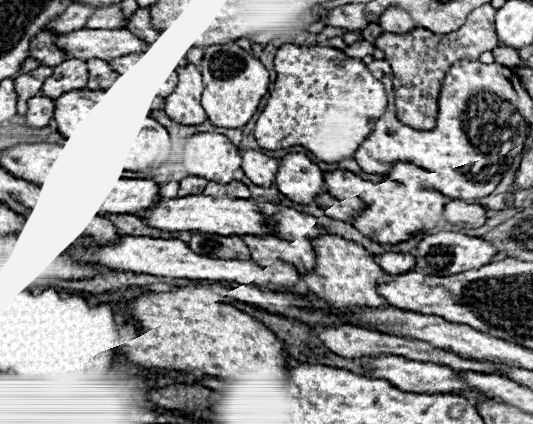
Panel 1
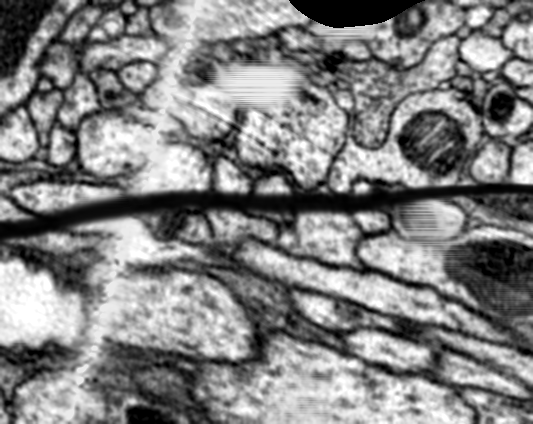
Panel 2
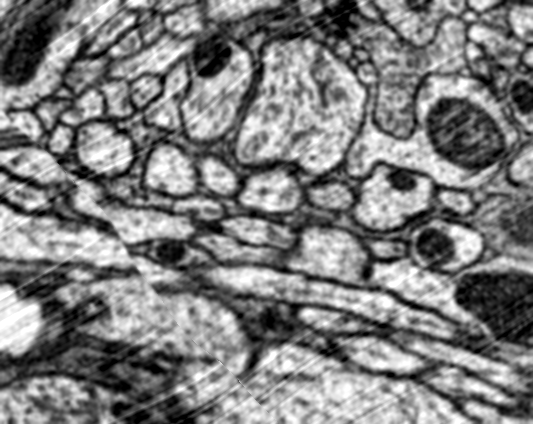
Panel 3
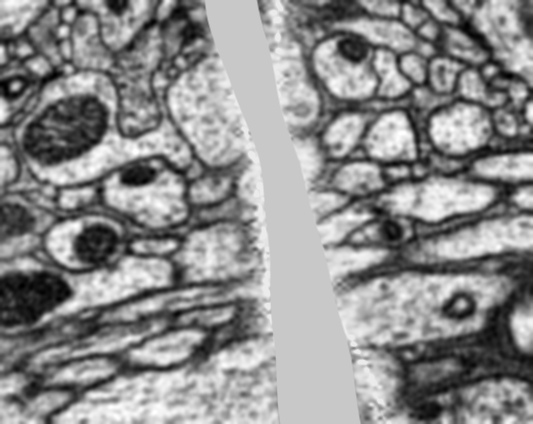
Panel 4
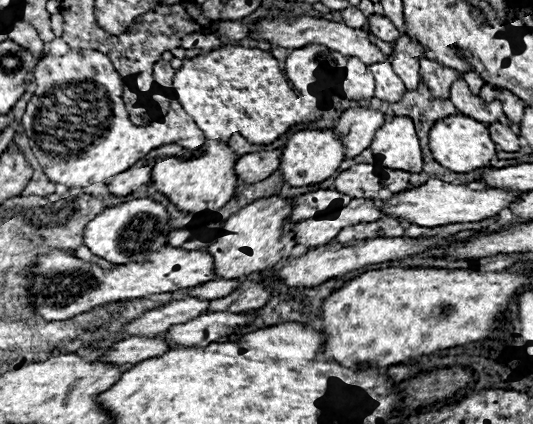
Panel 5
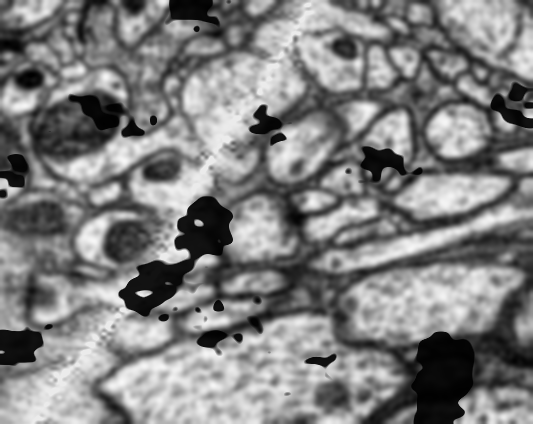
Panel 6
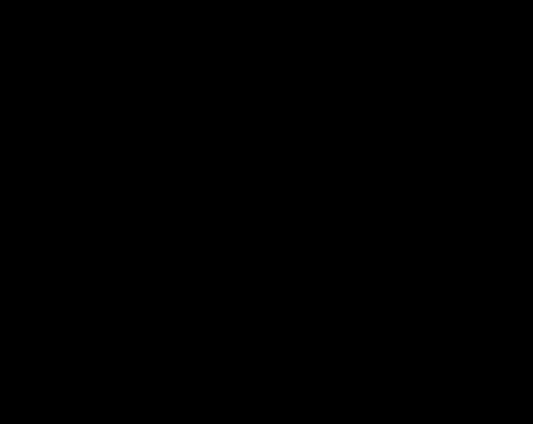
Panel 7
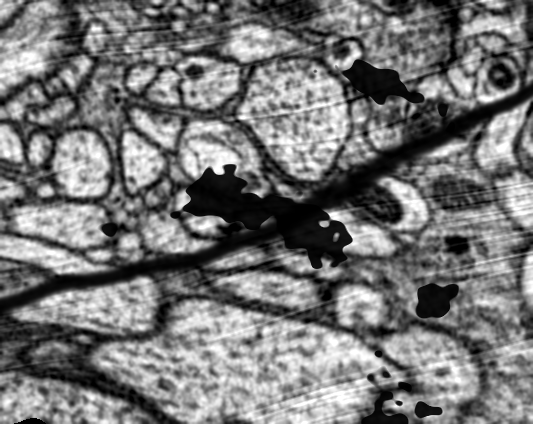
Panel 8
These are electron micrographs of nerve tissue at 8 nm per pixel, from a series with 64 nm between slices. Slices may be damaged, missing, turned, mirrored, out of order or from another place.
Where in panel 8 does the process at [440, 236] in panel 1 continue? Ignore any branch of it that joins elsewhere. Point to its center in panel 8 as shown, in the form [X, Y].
[389, 202]

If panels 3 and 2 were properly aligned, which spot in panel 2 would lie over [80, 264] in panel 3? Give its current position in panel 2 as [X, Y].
[96, 234]

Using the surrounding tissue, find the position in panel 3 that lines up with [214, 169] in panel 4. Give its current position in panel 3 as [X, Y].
[320, 174]

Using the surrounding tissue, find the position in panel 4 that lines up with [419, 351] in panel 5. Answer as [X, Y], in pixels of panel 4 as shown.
[439, 337]

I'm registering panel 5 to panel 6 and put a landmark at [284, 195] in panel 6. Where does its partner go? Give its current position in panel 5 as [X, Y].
[300, 193]

